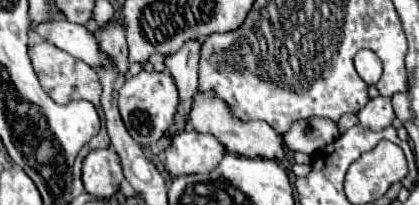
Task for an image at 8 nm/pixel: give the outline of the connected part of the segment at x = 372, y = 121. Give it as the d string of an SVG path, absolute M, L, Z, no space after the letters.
M378 96L378 98L370 100L370 102L356 114L358 120L360 120L360 126L370 128L370 130L374 130L374 132L378 132L378 130L390 126L390 124L386 124L386 122L394 120L394 112L392 112L390 106L392 106L392 104L390 104L390 98L380 98L380 96Z

